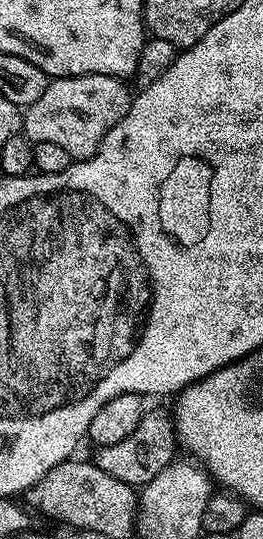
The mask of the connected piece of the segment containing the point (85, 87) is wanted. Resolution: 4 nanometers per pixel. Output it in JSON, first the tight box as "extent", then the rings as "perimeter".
{"extent":[23,76,131,161],"perimeter":[[[59,76],[48,81],[39,100],[23,112],[23,135],[33,144],[52,142],[63,146],[74,161],[89,160],[105,135],[127,114],[131,92],[115,76]]]}

